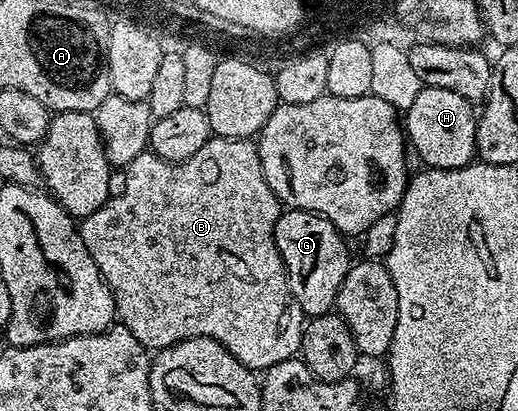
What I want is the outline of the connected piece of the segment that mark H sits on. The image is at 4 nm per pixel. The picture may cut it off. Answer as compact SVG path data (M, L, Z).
M422 86L409 110L403 114L403 129L408 145L434 170L463 168L474 161L477 153L477 120L474 103L463 100L451 88Z

